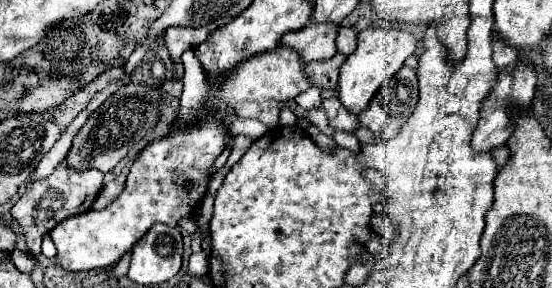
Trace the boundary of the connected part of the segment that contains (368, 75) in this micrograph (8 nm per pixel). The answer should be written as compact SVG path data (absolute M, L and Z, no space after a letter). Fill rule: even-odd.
M399 28L361 30L357 34L357 50L341 66L341 76L339 76L339 100L341 100L341 104L349 112L359 116L367 108L369 100L379 90L379 86L403 66L403 62L415 52L415 48L417 48L417 40L407 30L399 30Z

